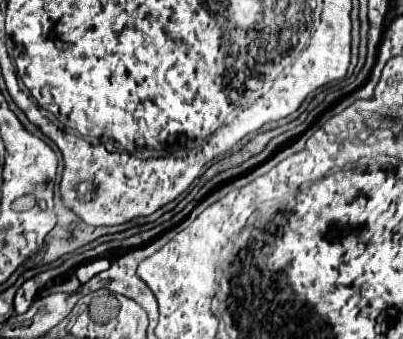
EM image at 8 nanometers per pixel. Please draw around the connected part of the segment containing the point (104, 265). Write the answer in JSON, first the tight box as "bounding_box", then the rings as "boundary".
{"bounding_box":[76,258,111,284],"boundary":[[[99,258],[87,264],[81,265],[76,271],[76,277],[81,284],[88,282],[95,274],[98,274],[110,267],[111,261],[107,258]]]}

